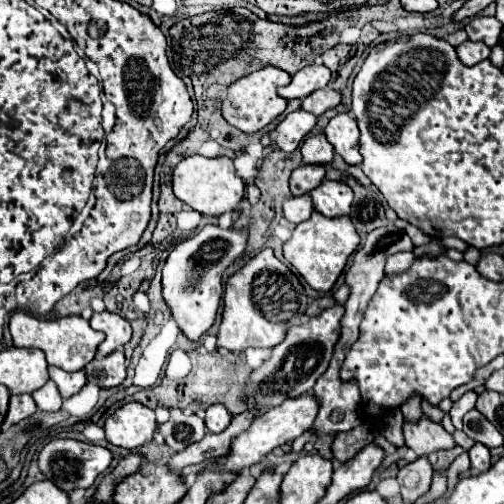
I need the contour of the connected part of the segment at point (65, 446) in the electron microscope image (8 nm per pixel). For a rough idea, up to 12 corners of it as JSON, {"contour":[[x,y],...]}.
{"contour":[[55,439],[39,469],[63,491],[91,487],[111,465],[99,445]]}

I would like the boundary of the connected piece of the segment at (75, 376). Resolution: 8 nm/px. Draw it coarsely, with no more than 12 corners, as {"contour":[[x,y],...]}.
{"contour":[[49,367],[63,399],[79,393],[87,383],[83,371],[67,373]]}

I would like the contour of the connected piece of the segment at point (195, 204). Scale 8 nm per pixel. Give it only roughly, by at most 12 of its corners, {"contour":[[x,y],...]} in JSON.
{"contour":[[185,157],[173,193],[193,211],[237,211],[245,183],[229,157]]}

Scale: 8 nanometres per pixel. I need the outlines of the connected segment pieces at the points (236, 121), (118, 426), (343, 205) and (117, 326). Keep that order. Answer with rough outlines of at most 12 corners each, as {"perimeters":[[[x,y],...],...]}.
{"perimeters":[[[275,67],[231,83],[223,117],[245,133],[285,111],[277,89],[291,75]],[[127,403],[105,421],[107,441],[129,451],[153,439],[153,409]],[[323,181],[311,193],[315,211],[325,217],[349,215],[351,189]],[[109,311],[89,323],[107,335],[97,357],[113,353],[131,339],[131,325]]]}

